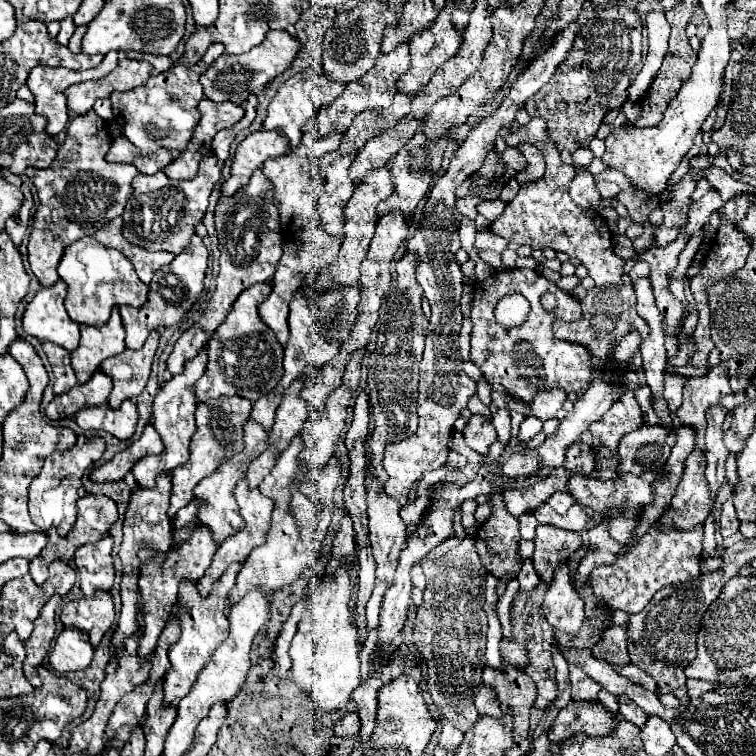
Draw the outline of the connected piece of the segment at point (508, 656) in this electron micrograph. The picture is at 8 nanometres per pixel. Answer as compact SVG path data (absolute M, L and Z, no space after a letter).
M502 640L502 642L500 642L500 652L502 652L504 662L510 662L510 664L514 664L514 666L526 666L526 664L528 664L526 648L524 648L522 644L518 644L516 640L512 640L512 642Z

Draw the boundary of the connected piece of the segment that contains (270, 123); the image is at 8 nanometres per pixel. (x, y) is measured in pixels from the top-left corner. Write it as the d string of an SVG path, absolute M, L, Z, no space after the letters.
M308 68L303 72L298 72L296 76L288 78L276 92L276 96L272 98L270 106L268 106L268 116L264 120L264 130L280 130L290 146L298 146L302 140L302 124L312 120L324 104L332 102L340 92L342 92L344 84L334 84L332 80L326 80L326 76L322 74L313 74L312 69Z

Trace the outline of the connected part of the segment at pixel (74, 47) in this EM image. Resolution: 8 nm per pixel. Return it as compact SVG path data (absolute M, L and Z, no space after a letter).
M76 26L75 32L70 38L70 42L68 42L68 48L70 48L74 54L81 52L81 42L86 30L87 26Z

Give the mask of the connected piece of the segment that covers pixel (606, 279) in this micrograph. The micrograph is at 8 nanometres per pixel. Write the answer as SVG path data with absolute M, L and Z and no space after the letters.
M532 118L516 134L508 134L506 142L510 147L520 144L532 144L537 147L543 151L546 168L542 178L520 186L518 194L506 204L502 216L490 226L490 230L518 246L528 244L540 250L552 248L554 252L566 252L570 258L578 258L588 268L596 286L620 284L624 260L612 250L612 234L608 230L608 224L596 210L592 214L590 210L582 210L578 204L572 202L568 186L574 178L574 170L560 160L560 154L554 152L556 148L550 146L550 140L546 140L546 124L542 124L542 120L538 118Z

